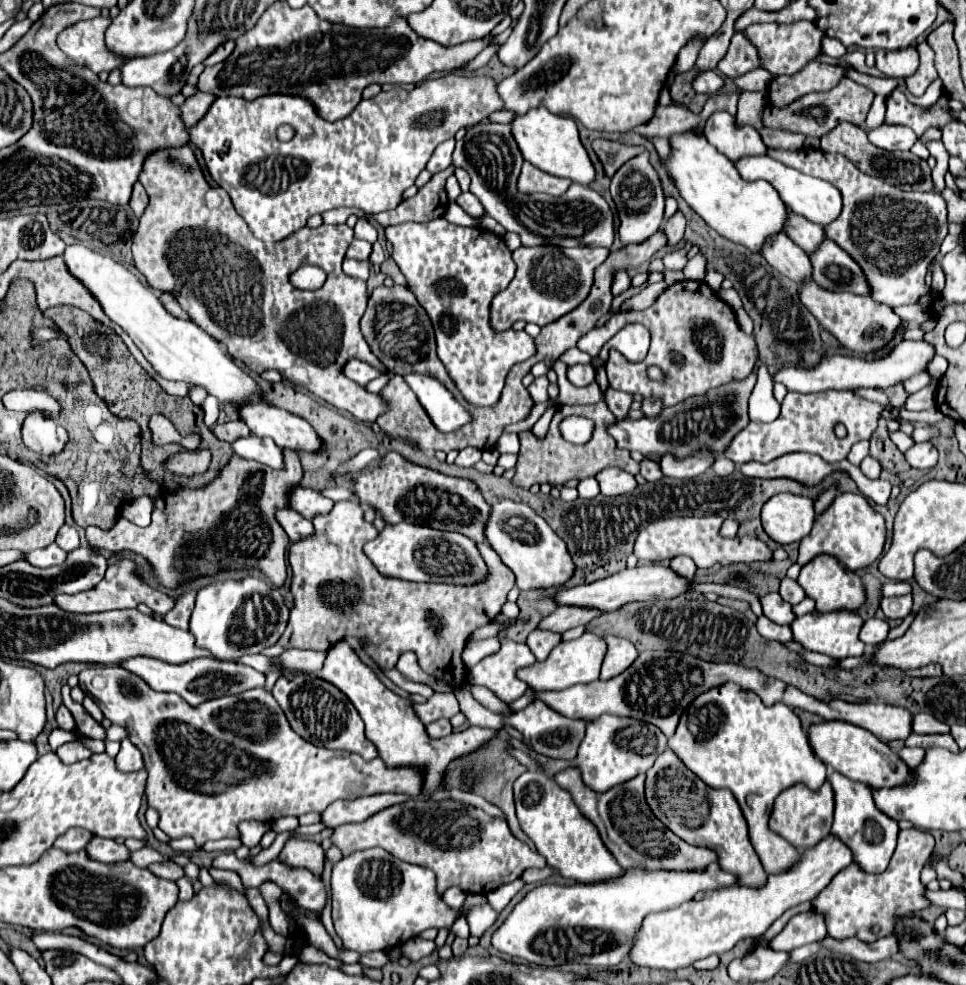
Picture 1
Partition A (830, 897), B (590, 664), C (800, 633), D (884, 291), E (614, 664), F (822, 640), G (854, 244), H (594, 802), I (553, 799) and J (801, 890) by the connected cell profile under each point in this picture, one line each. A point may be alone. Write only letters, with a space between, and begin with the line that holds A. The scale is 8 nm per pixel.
A
B
C F
D G
E
H
I
J

